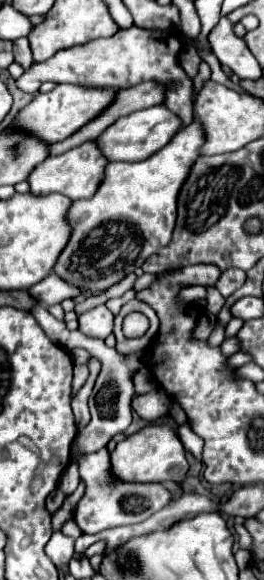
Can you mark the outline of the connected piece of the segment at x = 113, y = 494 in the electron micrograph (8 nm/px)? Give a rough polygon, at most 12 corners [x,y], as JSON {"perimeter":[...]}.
{"perimeter":[[106,448],[74,452],[82,533],[140,523],[170,505],[164,485],[110,477]]}

